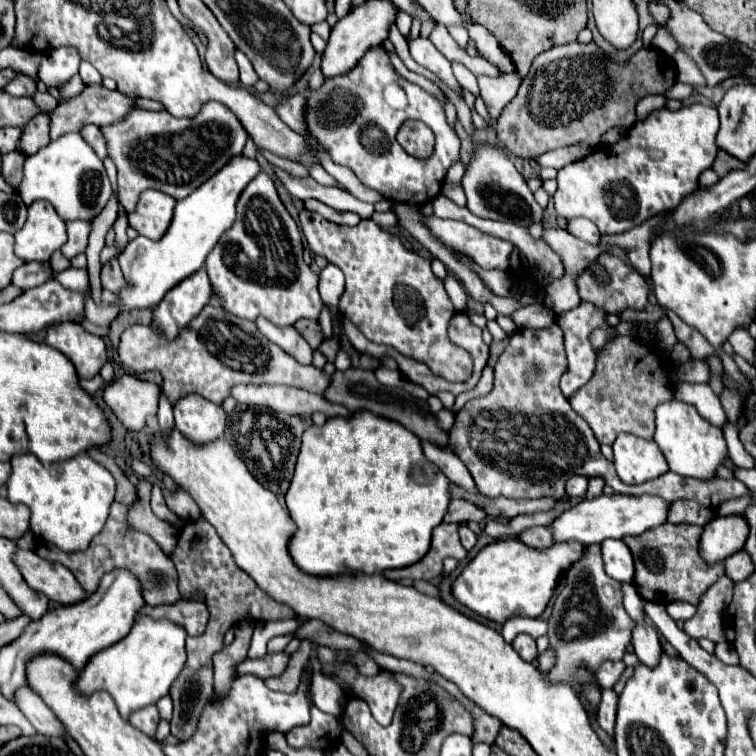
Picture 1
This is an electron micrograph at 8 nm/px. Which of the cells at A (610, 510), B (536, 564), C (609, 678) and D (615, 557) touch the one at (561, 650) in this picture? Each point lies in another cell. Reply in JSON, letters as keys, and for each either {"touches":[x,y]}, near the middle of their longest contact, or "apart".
{"A":{"touches":[592,544]},"B":{"touches":[574,561]},"C":{"touches":[603,663]},"D":{"touches":[604,567]}}

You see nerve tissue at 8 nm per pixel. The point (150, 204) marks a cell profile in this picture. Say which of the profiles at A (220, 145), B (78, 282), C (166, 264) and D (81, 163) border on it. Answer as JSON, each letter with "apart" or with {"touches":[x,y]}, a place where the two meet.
{"A":{"touches":[153,188]},"B":"apart","C":{"touches":[165,230]},"D":"apart"}

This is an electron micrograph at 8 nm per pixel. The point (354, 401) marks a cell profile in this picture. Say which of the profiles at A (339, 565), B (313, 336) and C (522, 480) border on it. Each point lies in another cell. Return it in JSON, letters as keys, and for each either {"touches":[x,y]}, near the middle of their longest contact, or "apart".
{"A":{"touches":[392,420]},"B":"apart","C":{"touches":[450,443]}}

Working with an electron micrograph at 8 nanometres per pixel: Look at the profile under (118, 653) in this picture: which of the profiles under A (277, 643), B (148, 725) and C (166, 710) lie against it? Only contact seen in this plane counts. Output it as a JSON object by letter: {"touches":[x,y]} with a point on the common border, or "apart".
{"A":"apart","B":{"touches":[140,708]},"C":{"touches":[160,698]}}

